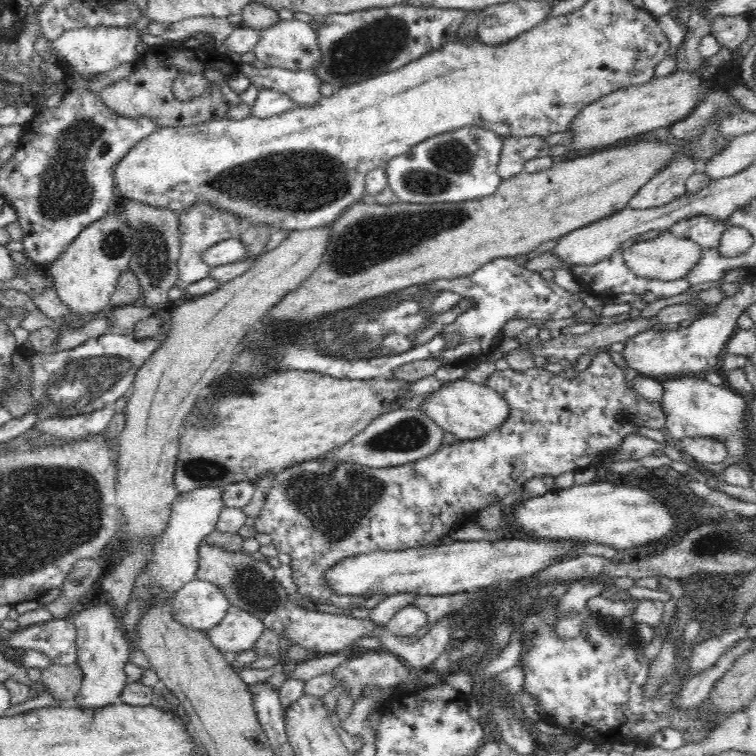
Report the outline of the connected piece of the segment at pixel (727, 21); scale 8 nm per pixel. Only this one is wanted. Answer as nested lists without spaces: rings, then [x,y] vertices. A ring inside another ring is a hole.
[[[716,16],[712,20],[711,34],[726,49],[737,51],[742,42],[752,34],[750,20],[740,16]]]

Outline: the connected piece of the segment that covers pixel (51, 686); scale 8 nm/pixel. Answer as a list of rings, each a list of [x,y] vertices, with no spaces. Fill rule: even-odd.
[[[51,663],[48,668],[41,671],[41,682],[55,700],[63,705],[67,700],[75,700],[82,681],[83,670],[77,663],[66,666]]]

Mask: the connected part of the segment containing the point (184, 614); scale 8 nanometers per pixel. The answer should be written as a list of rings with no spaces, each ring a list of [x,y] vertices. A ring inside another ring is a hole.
[[[190,580],[173,597],[171,613],[184,626],[209,631],[231,607],[226,595],[207,580]]]

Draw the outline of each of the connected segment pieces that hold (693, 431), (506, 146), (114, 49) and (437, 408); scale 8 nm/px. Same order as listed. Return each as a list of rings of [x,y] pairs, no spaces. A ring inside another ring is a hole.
[[[682,374],[672,378],[657,379],[664,388],[662,410],[666,415],[665,427],[668,428],[668,436],[674,439],[708,437],[721,438],[726,445],[726,460],[718,464],[711,462],[696,462],[700,469],[710,470],[716,476],[733,463],[746,461],[746,458],[754,456],[754,450],[748,442],[746,432],[746,403],[747,396],[732,393],[722,386],[712,386],[704,376],[696,374]]]
[[[508,136],[503,138],[502,154],[497,166],[497,173],[502,180],[522,172],[524,164],[532,158],[550,154],[550,145],[545,137],[538,136]]]
[[[153,21],[144,30],[137,30],[133,26],[126,26],[126,28],[118,28],[117,26],[98,26],[98,28],[92,28],[91,26],[84,26],[84,28],[66,30],[60,38],[52,41],[52,46],[63,57],[63,61],[70,65],[72,71],[95,79],[102,73],[107,74],[123,64],[134,64],[142,50],[140,36],[144,34],[163,36],[165,27],[163,22]]]
[[[466,379],[448,380],[420,407],[422,413],[436,421],[444,432],[451,432],[458,439],[475,440],[496,430],[510,414],[506,400],[486,385],[474,384]]]

